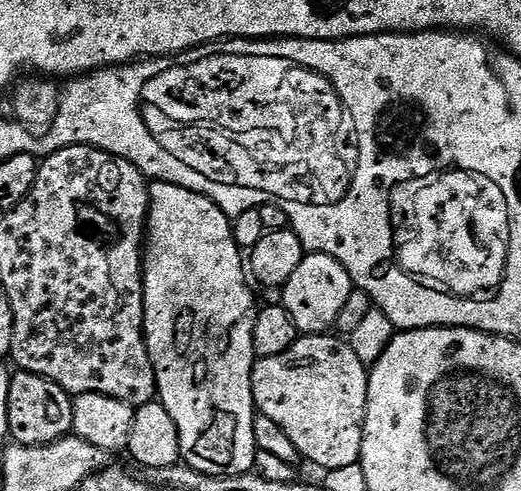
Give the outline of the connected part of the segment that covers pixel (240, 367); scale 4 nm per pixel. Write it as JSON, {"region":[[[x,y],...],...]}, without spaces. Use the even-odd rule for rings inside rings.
{"region":[[[153,182],[148,189],[148,222],[146,224],[146,246],[142,251],[142,270],[144,272],[144,340],[148,346],[148,356],[152,362],[152,368],[156,374],[156,393],[158,401],[166,409],[166,413],[170,413],[170,418],[174,421],[174,425],[178,429],[178,441],[180,442],[180,457],[183,462],[196,471],[201,471],[207,475],[246,475],[255,468],[257,445],[254,437],[254,421],[257,417],[256,402],[252,396],[252,366],[256,363],[257,357],[254,353],[254,321],[256,320],[256,312],[258,310],[258,302],[252,296],[252,291],[248,288],[249,280],[246,278],[246,259],[242,254],[242,249],[236,244],[236,238],[232,236],[233,220],[225,213],[221,207],[214,201],[210,201],[204,195],[194,193],[190,189],[182,189],[182,185],[174,185],[173,183]]]}

